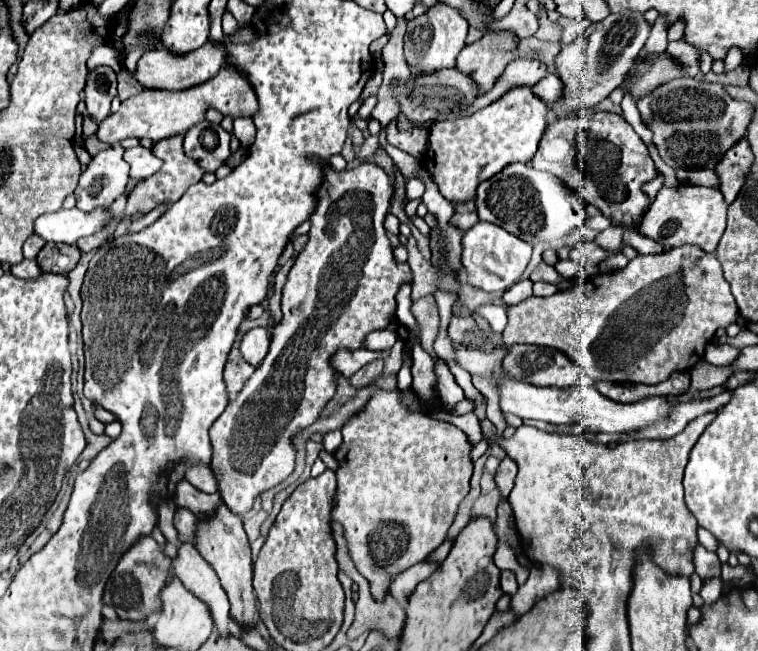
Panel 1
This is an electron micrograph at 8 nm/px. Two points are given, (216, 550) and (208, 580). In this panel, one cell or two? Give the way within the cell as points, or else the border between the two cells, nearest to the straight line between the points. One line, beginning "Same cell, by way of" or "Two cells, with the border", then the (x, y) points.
Two cells, with the border (193, 542), (198, 548), (200, 555), (212, 565), (216, 575), (220, 578), (220, 583), (231, 605), (230, 617), (234, 625)

